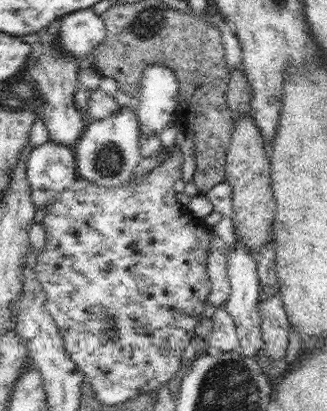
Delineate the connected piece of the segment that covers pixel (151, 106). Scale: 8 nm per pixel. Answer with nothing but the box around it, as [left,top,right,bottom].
[131,64,179,137]

